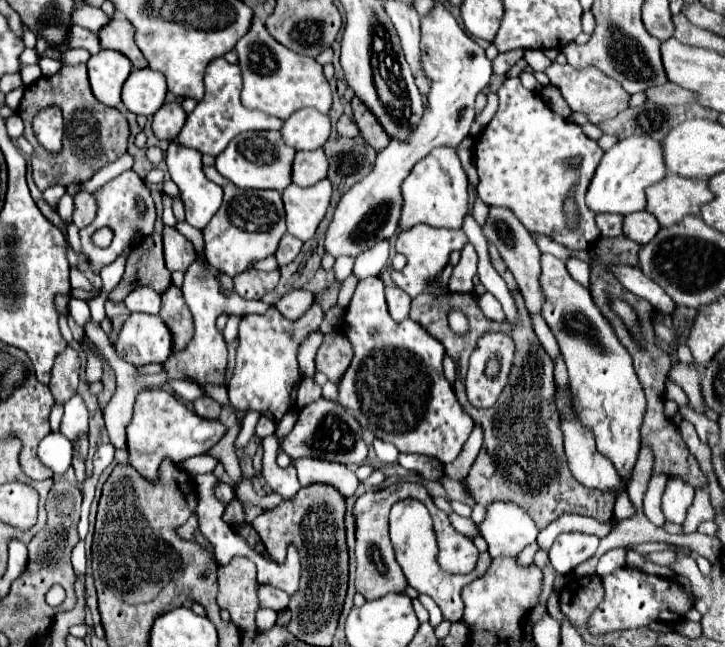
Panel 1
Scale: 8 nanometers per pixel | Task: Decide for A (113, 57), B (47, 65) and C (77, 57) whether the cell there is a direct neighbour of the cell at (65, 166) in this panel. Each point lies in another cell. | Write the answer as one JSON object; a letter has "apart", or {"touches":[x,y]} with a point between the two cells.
{"A":{"touches":[93,93]},"B":{"touches":[54,73]},"C":{"touches":[73,65]}}

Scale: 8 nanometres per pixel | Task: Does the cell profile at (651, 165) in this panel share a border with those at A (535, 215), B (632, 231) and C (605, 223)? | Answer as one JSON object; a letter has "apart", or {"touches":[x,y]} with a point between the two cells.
{"A":{"touches":[588,185]},"B":{"touches":[634,211]},"C":{"touches":[609,212]}}

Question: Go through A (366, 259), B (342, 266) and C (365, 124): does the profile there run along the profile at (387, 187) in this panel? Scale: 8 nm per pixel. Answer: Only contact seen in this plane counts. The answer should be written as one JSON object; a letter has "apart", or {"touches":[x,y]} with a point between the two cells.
{"A":{"touches":[372,245]},"B":{"touches":[345,255]},"C":{"touches":[385,147]}}

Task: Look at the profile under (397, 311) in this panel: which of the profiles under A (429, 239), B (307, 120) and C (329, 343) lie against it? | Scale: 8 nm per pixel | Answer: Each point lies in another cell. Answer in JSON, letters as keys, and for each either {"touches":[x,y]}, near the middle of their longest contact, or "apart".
{"A":{"touches":[403,291]},"B":"apart","C":"apart"}

